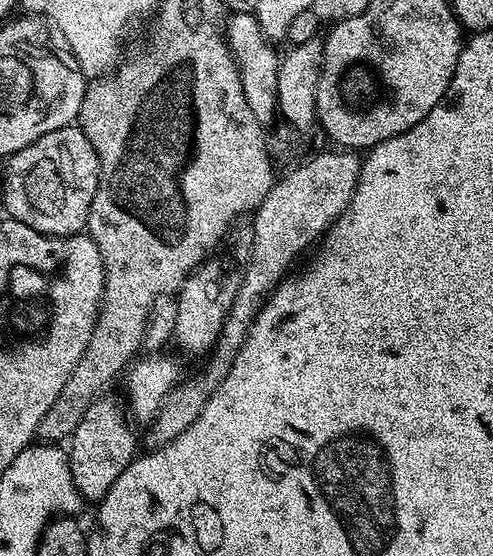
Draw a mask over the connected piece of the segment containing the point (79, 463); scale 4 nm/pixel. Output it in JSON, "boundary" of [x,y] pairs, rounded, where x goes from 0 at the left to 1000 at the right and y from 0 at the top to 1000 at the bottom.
{"boundary":[[[205,714],[191,728],[183,728],[183,736],[174,736],[174,750],[166,750],[158,772],[150,772],[142,786],[146,804],[136,806],[150,869],[158,887],[174,901],[211,897],[223,872],[231,872],[231,865],[247,858],[247,851],[280,818],[280,790],[278,784],[276,790],[268,784],[270,763],[254,727],[245,719],[241,725],[235,718],[219,716]]]}

